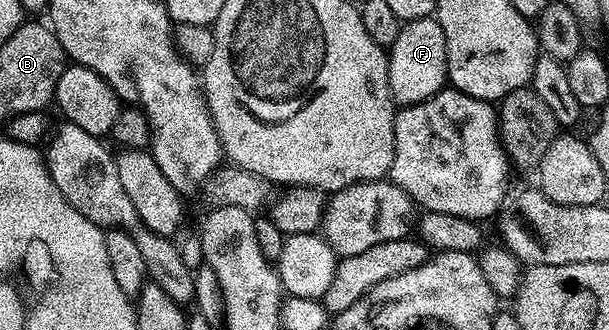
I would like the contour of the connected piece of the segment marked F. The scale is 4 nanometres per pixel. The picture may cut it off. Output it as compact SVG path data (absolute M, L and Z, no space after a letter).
M434 17L404 23L387 56L388 80L397 104L421 103L445 90L448 83L446 33L442 33L442 25Z

